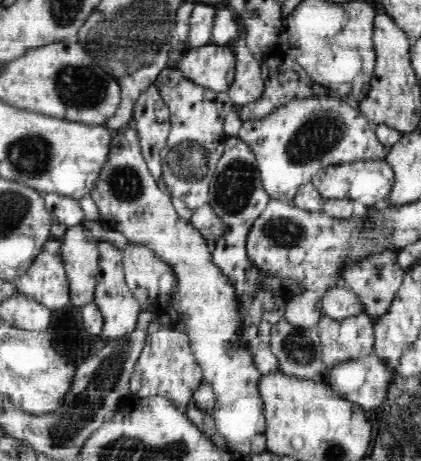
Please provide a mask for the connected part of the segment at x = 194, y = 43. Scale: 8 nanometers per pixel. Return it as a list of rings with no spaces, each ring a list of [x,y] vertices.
[[[196,2],[189,18],[189,33],[186,43],[189,48],[210,44],[210,37],[216,8],[213,5]]]

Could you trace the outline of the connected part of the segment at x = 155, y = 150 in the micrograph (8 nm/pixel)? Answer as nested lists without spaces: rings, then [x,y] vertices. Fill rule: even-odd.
[[[152,83],[140,96],[138,96],[137,103],[134,104],[131,124],[138,131],[138,137],[140,137],[141,140],[142,154],[150,172],[153,173],[153,177],[160,182],[161,187],[163,187],[161,180],[161,156],[159,154],[166,144],[171,127],[171,120],[169,106],[164,102],[155,83]]]

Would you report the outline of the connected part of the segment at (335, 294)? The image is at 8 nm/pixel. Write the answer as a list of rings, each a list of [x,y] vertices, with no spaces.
[[[345,285],[336,286],[322,294],[322,310],[324,315],[336,321],[365,312],[364,304]]]

